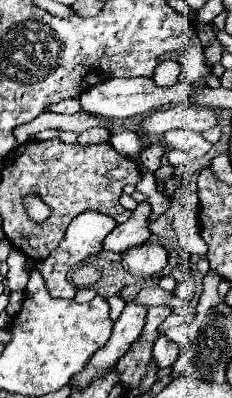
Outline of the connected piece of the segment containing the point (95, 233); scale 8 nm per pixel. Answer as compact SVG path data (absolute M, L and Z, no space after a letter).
M98 211L80 213L80 215L70 223L70 233L60 241L58 249L54 249L48 259L44 259L44 261L40 261L40 263L36 265L36 269L42 273L42 277L44 277L44 281L46 281L46 287L48 287L48 291L50 291L52 297L74 299L76 287L66 281L68 269L74 267L76 263L82 263L84 259L96 255L96 253L102 249L104 237L106 237L116 225L118 225L118 223L116 223L110 215L102 215L102 213L98 213Z

